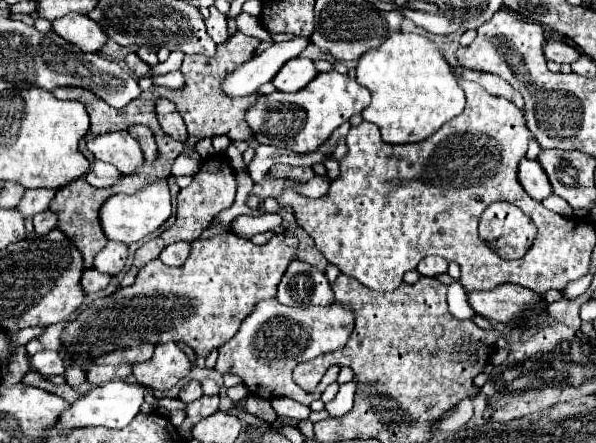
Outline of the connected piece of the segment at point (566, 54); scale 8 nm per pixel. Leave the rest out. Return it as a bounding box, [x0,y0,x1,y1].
[543,41,579,63]

